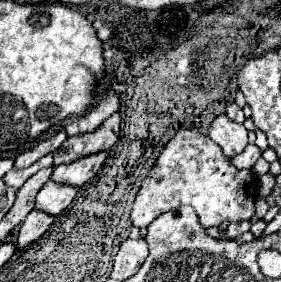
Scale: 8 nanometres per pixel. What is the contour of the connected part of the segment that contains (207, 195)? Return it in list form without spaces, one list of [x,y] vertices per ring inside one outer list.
[[[180,128],[144,178],[134,200],[132,224],[136,228],[146,228],[156,216],[180,206],[192,206],[204,228],[220,226],[222,222],[250,220],[254,216],[254,198],[256,176],[250,170],[236,170],[230,164],[230,158],[222,156],[222,150],[208,136],[198,130]]]

